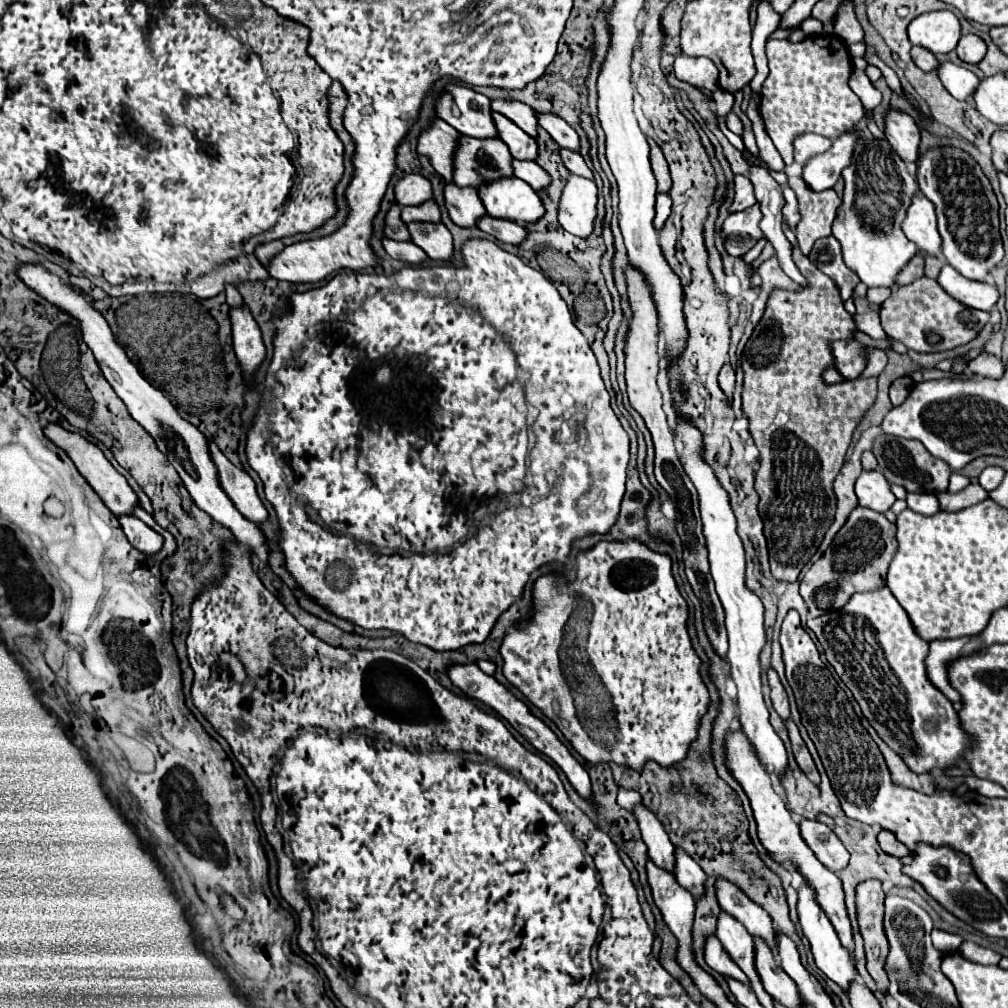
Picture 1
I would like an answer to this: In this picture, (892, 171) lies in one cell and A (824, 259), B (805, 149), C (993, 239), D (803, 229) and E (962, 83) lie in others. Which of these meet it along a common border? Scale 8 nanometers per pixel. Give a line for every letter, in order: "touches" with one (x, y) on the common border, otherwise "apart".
A: touches (842, 258)
B: apart
C: touches (917, 183)
D: touches (835, 215)
E: apart

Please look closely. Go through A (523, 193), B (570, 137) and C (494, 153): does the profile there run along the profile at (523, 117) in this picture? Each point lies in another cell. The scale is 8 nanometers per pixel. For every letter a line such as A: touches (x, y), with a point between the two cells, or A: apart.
A: apart
B: touches (537, 119)
C: apart

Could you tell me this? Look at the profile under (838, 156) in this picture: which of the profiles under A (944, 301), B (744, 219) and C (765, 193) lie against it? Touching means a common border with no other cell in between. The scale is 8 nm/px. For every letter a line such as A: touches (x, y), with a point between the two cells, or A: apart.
A: apart
B: apart
C: apart

